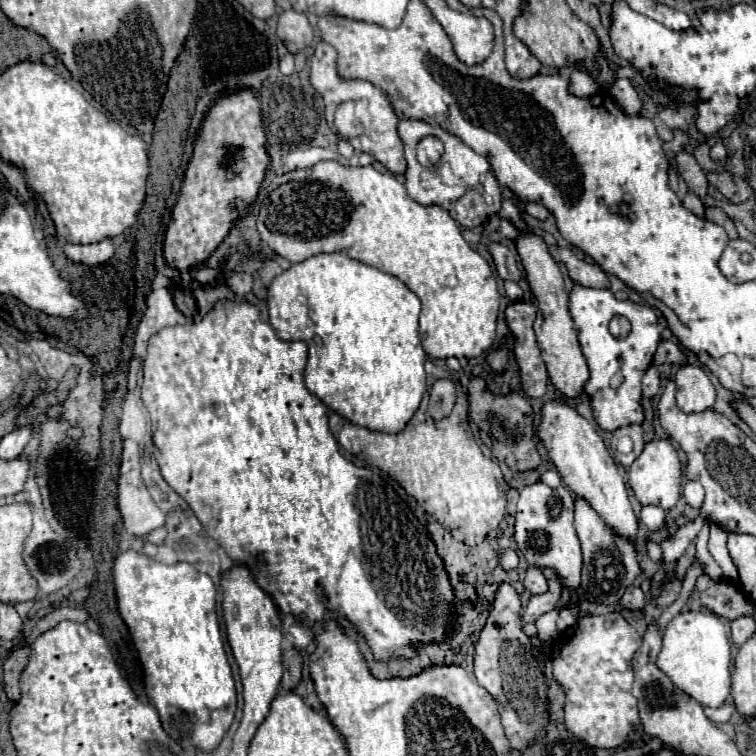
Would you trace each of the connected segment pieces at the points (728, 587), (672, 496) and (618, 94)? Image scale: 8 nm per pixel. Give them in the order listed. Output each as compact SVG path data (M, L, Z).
M699 576L697 590L701 594L703 606L707 606L717 616L723 616L727 620L735 620L739 616L753 616L755 614L753 602L745 596L741 584L737 584L737 582L729 582L729 580L713 582L707 576Z
M655 438L649 444L645 444L645 450L641 456L631 464L627 472L627 482L633 488L635 498L643 506L657 506L663 510L675 508L679 496L681 496L681 462L675 446L667 438Z
M617 78L613 82L613 88L609 90L615 104L629 116L639 116L643 110L643 100L639 98L639 92L633 88L631 80L627 78Z

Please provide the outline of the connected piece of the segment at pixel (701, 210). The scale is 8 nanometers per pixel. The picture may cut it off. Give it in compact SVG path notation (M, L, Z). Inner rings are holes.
M691 190L685 194L685 198L681 200L681 204L683 204L689 212L693 212L695 216L701 216L701 218L705 216L705 206L703 206L703 202L701 202Z

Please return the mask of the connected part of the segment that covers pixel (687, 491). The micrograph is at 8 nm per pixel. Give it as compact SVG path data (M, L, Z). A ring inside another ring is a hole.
M687 482L683 488L683 498L691 508L699 508L703 504L703 486L699 482Z

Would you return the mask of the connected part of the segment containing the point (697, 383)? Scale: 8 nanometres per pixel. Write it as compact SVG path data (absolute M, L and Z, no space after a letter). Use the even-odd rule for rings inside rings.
M681 366L675 374L677 406L683 412L705 412L715 402L715 388L699 366Z

